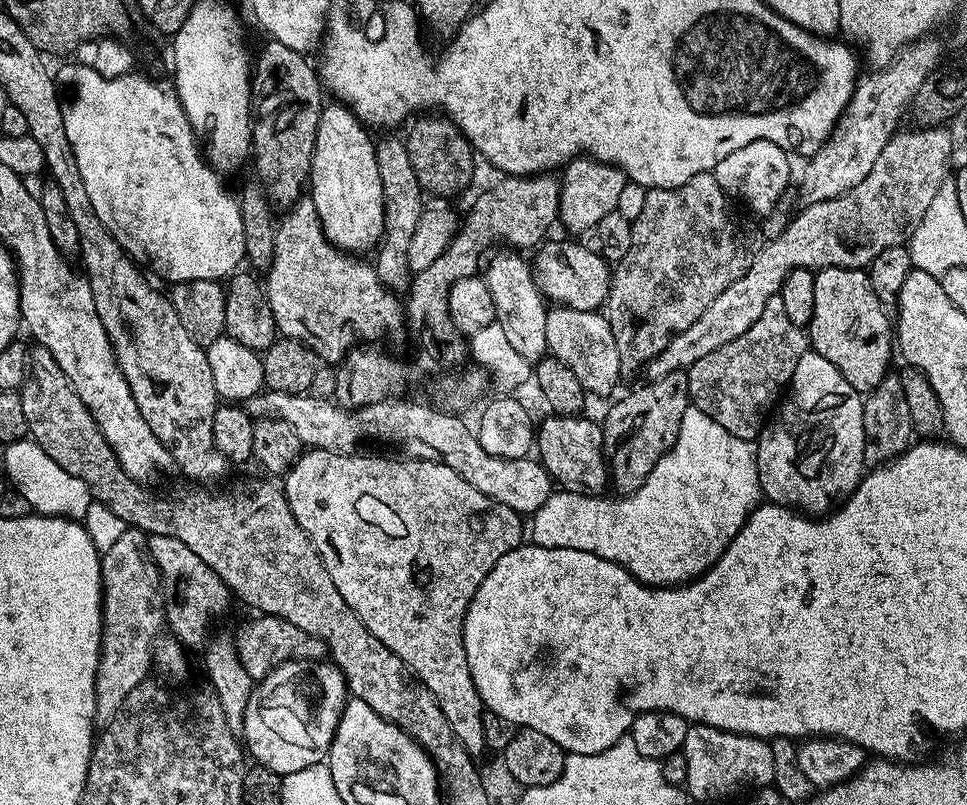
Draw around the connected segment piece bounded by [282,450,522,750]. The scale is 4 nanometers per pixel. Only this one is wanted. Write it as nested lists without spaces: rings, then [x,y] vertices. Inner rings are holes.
[[[308,450],[297,456],[292,467],[288,469],[282,480],[284,496],[288,500],[290,510],[294,518],[298,518],[298,526],[306,530],[306,534],[314,542],[326,570],[330,570],[330,578],[334,586],[338,586],[338,594],[346,598],[346,606],[362,618],[362,622],[407,667],[411,675],[418,677],[430,690],[442,710],[442,714],[448,716],[450,726],[456,731],[456,736],[464,741],[465,748],[476,750],[481,747],[480,738],[480,718],[482,715],[482,705],[480,695],[474,685],[472,685],[472,675],[464,662],[464,611],[468,608],[473,594],[478,590],[480,582],[486,578],[486,574],[496,565],[498,558],[502,554],[509,552],[511,548],[518,548],[522,543],[520,537],[521,513],[510,510],[510,506],[502,506],[502,502],[494,502],[486,494],[474,490],[466,478],[457,476],[454,470],[445,468],[429,460],[352,460],[356,458],[346,458],[342,452],[325,452],[323,450]]]

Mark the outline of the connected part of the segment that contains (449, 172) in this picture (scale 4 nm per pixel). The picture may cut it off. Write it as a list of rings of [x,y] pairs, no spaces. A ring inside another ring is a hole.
[[[424,114],[413,119],[411,124],[412,129],[406,135],[406,143],[410,166],[414,166],[414,174],[418,174],[421,189],[425,193],[437,192],[440,196],[462,191],[476,172],[477,157],[472,143],[464,137],[458,125],[443,114]]]

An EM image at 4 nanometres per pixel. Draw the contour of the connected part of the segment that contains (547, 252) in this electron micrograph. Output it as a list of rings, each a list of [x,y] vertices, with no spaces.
[[[545,239],[535,249],[536,261],[533,259],[530,264],[532,274],[536,277],[541,293],[555,305],[595,312],[607,301],[612,285],[612,268],[600,254],[586,250],[575,239],[568,239]]]

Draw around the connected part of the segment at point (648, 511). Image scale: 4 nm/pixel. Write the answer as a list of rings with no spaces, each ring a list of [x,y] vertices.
[[[690,406],[686,410],[686,414],[682,414],[682,426],[678,430],[678,438],[674,442],[674,446],[660,459],[658,466],[654,466],[654,470],[650,470],[646,482],[642,482],[642,486],[636,492],[629,492],[616,498],[620,500],[607,500],[606,497],[607,495],[604,494],[589,494],[587,492],[553,491],[552,495],[546,498],[546,502],[542,502],[542,506],[538,506],[538,510],[531,513],[531,543],[543,548],[577,548],[578,550],[586,550],[590,554],[598,554],[602,558],[613,560],[615,564],[625,568],[641,584],[649,586],[679,586],[686,584],[690,580],[695,580],[696,577],[708,571],[715,564],[716,559],[727,550],[728,544],[736,537],[740,527],[748,521],[750,513],[755,510],[757,504],[761,503],[762,493],[760,479],[758,478],[756,445],[751,440],[734,438],[734,434],[730,434],[730,430],[722,430],[722,426],[718,426],[718,422],[714,422],[714,418],[702,414],[702,410],[698,410],[695,406]]]

